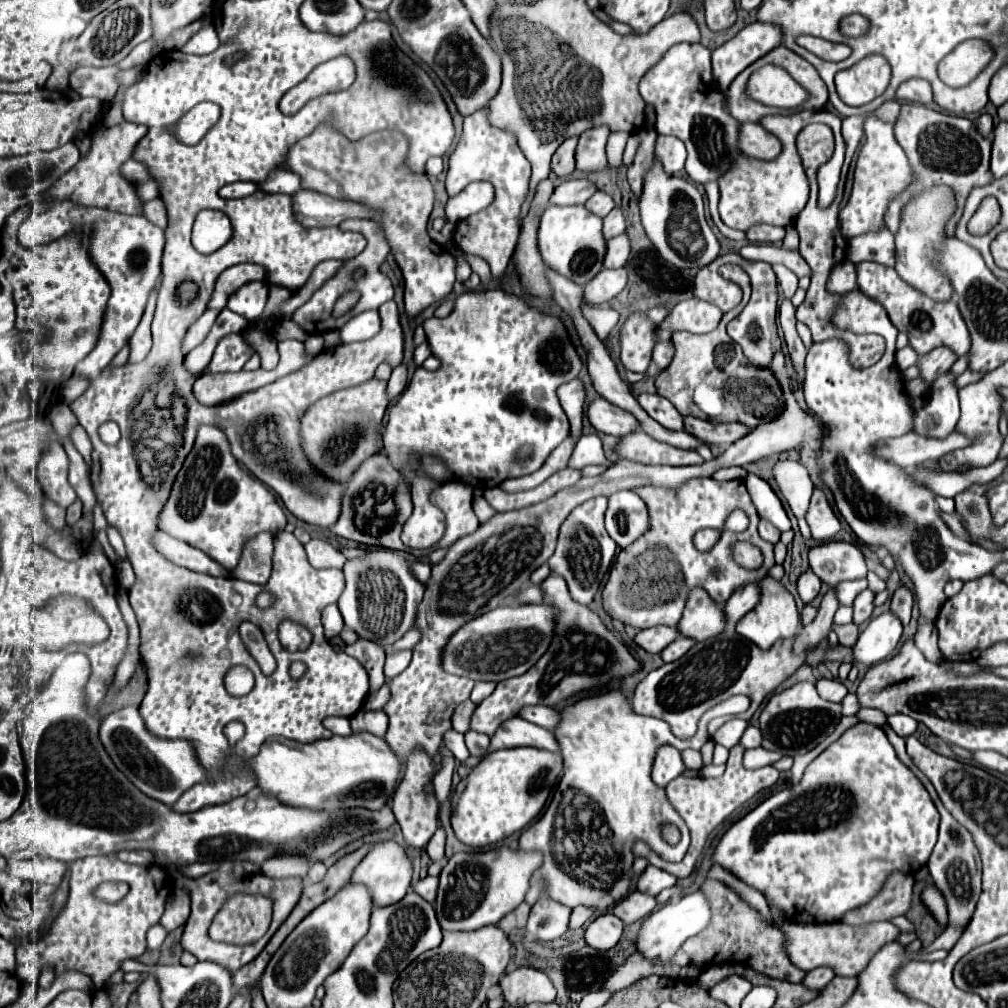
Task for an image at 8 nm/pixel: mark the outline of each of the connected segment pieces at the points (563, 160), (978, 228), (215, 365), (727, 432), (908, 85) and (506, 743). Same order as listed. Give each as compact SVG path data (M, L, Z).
M567 139L555 151L551 161L551 171L557 177L569 177L575 173L575 147L577 147L577 139Z
M979 207L979 211L969 219L967 229L973 235L983 235L983 233L987 233L999 221L999 217L1001 217L999 209L995 209L995 207L993 209L981 209Z
M231 333L231 343L217 343L213 359L205 371L239 371L253 353L255 349L245 341L243 333Z
M683 417L683 429L687 433L691 433L693 437L697 437L699 441L713 445L713 447L725 447L731 445L733 441L741 439L743 435L749 433L749 429L743 423L711 423L705 419L697 419L697 417Z
M907 79L899 89L897 89L897 99L903 101L915 101L915 103L933 103L933 93L931 85L925 79Z
M521 717L507 719L507 723L503 723L499 731L495 731L495 735L491 737L489 751L509 749L509 747L537 747L547 751L559 751L559 745L551 731L527 723Z

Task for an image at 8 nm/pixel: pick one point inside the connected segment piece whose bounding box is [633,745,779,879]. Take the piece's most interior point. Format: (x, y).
(703, 802)

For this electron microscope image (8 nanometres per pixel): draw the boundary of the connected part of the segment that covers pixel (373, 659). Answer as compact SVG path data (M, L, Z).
M359 639L357 643L353 643L351 647L345 647L345 653L355 657L367 671L369 675L369 685L371 691L377 691L383 683L385 683L385 675L383 675L383 665L385 665L385 651L373 643L373 641L365 641Z

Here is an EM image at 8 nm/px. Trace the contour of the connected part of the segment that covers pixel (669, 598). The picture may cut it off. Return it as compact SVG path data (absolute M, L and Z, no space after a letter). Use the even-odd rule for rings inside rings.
M695 477L683 483L679 491L667 491L667 487L635 487L633 491L639 493L647 503L651 527L631 547L621 549L615 563L611 565L609 581L603 587L603 609L613 619L619 619L621 623L635 629L647 629L655 625L675 627L683 615L687 591L701 587L711 595L711 599L715 599L715 603L725 605L735 589L763 579L775 565L771 543L763 541L757 533L759 515L741 479L719 483L711 477ZM735 509L743 509L749 517L749 527L743 533L725 529L725 519ZM705 527L721 531L721 537L711 551L701 553L693 545L693 535ZM735 541L749 541L757 545L765 557L763 565L753 571L739 567L731 555L731 545Z

